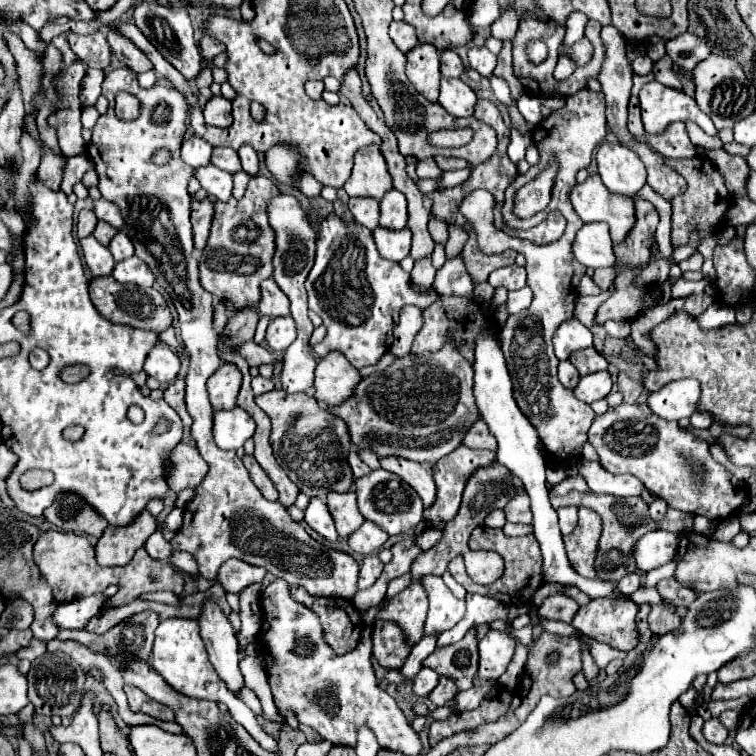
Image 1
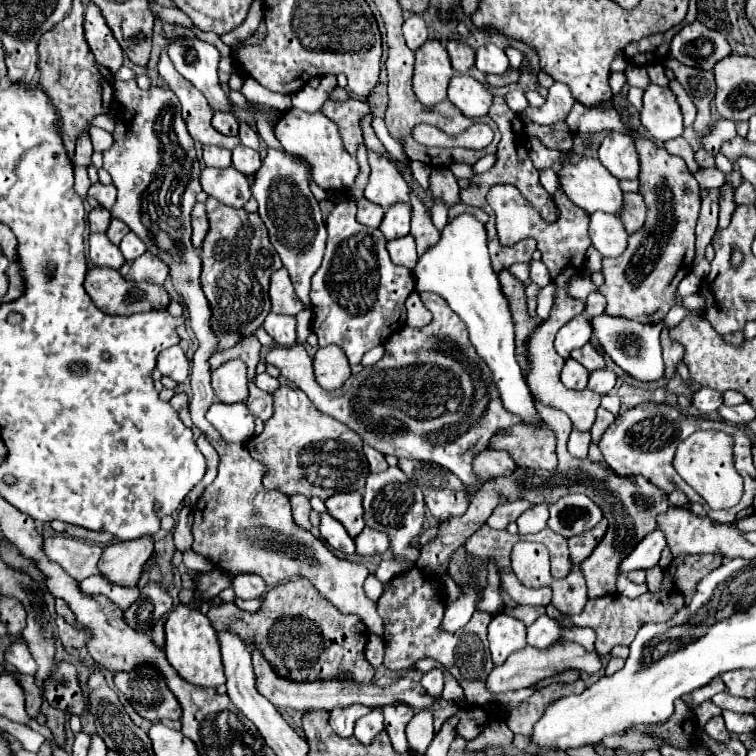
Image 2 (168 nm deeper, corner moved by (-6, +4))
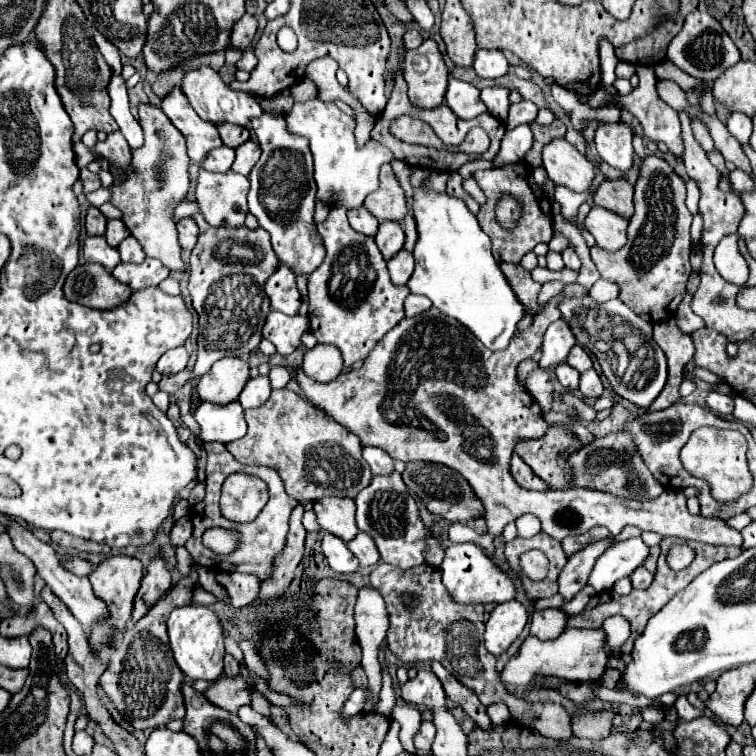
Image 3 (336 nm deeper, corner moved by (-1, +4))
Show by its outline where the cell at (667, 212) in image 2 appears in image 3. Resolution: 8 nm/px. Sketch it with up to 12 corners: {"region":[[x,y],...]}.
{"region":[[645,158],[629,240],[591,248],[637,316],[685,296],[693,216],[685,182]]}

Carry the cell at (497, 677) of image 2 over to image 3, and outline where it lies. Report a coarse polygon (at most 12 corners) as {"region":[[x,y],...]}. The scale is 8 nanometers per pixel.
{"region":[[603,628],[527,636],[501,680],[535,674],[597,682],[609,666]]}

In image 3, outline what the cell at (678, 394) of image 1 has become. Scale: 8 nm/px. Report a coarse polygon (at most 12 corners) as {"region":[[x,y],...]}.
{"region":[[711,392],[707,404],[713,412],[731,414],[735,408],[727,394]]}

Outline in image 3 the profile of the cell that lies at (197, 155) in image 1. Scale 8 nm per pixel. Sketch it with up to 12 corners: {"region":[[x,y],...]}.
{"region":[[229,146],[211,150],[203,162],[209,172],[227,172],[235,160]]}

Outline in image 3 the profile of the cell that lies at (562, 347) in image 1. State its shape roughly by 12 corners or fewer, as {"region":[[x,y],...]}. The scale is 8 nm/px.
{"region":[[563,320],[543,336],[539,366],[563,364],[575,336]]}

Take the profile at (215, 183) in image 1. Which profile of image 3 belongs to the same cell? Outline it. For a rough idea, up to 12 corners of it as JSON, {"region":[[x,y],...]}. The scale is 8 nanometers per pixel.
{"region":[[199,170],[195,196],[211,226],[243,226],[249,180]]}

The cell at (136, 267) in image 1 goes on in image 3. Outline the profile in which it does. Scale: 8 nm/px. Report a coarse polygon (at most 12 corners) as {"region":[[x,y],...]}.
{"region":[[159,260],[117,264],[111,272],[133,290],[157,286],[169,276]]}

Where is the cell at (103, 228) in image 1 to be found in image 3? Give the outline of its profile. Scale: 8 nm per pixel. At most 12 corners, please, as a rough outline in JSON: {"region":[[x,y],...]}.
{"region":[[107,220],[105,238],[111,246],[119,246],[129,236],[121,220]]}

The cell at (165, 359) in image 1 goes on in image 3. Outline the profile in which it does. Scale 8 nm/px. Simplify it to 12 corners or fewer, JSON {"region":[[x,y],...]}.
{"region":[[185,346],[167,350],[157,372],[171,376],[181,372],[189,362]]}

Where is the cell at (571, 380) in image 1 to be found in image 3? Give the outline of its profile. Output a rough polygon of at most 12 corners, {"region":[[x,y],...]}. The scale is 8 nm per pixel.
{"region":[[569,364],[555,368],[559,384],[567,390],[579,386],[579,372]]}

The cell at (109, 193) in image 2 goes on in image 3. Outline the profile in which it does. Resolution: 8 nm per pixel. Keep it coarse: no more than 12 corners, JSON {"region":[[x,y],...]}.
{"region":[[81,168],[79,180],[85,192],[93,192],[101,186],[99,176]]}

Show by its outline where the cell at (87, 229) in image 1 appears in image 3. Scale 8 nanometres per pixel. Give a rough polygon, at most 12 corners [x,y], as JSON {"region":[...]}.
{"region":[[95,206],[85,216],[87,234],[105,234],[107,218]]}

